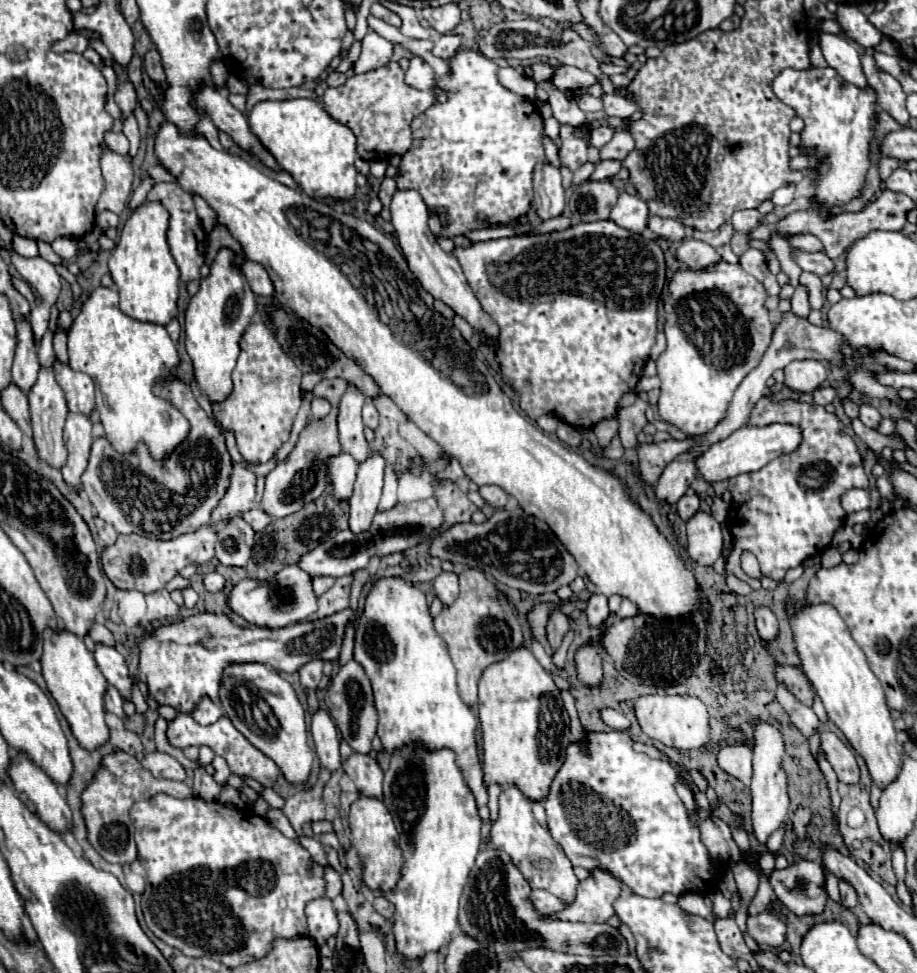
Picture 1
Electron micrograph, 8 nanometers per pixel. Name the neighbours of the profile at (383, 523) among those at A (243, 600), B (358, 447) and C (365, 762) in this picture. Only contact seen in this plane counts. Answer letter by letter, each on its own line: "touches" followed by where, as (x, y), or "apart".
A: touches (305, 571)
B: apart
C: apart

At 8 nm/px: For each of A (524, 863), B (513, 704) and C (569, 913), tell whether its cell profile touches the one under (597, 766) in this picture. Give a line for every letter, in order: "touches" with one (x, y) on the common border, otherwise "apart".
A: touches (560, 847)
B: touches (557, 772)
C: touches (611, 874)

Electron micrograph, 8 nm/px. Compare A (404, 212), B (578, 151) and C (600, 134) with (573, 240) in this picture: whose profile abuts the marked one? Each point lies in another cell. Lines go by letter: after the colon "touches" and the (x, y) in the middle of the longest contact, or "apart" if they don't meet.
A: touches (475, 295)
B: apart
C: apart

